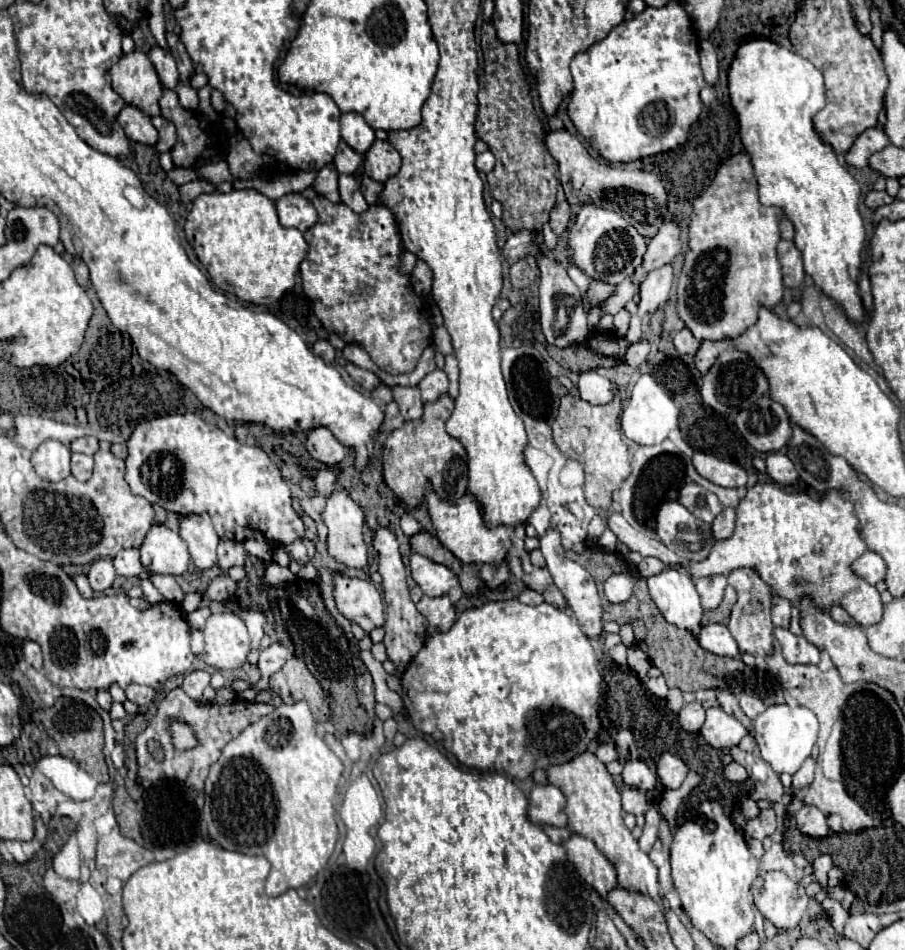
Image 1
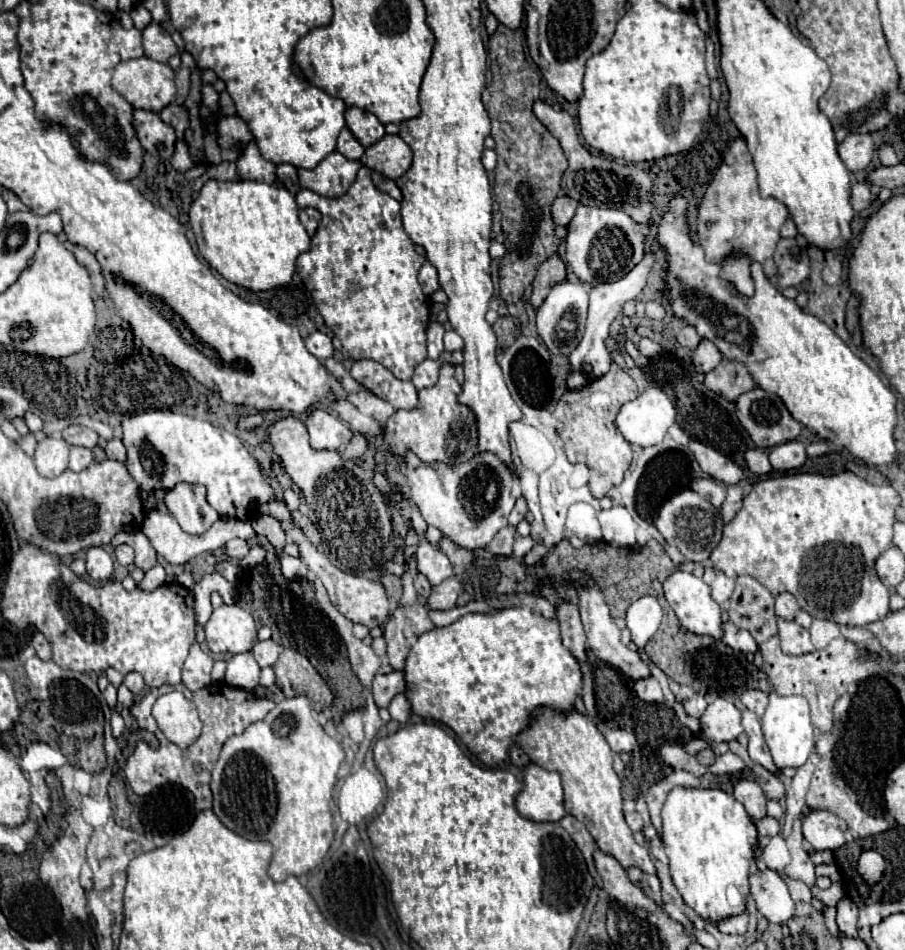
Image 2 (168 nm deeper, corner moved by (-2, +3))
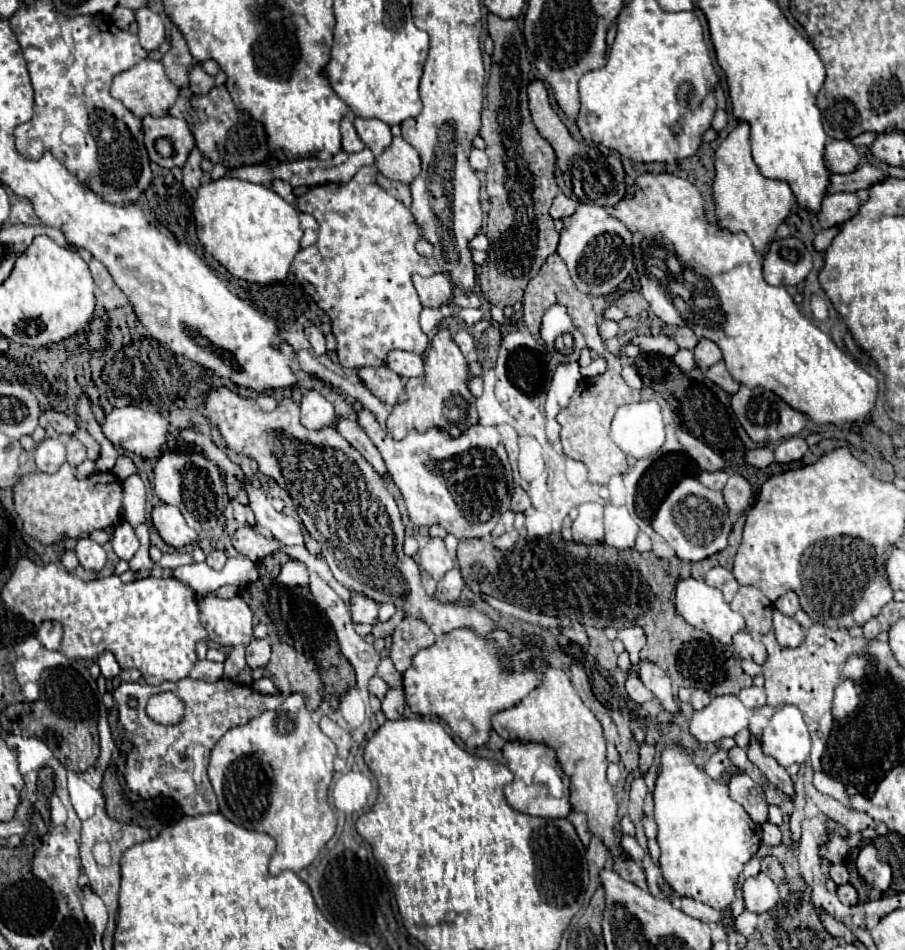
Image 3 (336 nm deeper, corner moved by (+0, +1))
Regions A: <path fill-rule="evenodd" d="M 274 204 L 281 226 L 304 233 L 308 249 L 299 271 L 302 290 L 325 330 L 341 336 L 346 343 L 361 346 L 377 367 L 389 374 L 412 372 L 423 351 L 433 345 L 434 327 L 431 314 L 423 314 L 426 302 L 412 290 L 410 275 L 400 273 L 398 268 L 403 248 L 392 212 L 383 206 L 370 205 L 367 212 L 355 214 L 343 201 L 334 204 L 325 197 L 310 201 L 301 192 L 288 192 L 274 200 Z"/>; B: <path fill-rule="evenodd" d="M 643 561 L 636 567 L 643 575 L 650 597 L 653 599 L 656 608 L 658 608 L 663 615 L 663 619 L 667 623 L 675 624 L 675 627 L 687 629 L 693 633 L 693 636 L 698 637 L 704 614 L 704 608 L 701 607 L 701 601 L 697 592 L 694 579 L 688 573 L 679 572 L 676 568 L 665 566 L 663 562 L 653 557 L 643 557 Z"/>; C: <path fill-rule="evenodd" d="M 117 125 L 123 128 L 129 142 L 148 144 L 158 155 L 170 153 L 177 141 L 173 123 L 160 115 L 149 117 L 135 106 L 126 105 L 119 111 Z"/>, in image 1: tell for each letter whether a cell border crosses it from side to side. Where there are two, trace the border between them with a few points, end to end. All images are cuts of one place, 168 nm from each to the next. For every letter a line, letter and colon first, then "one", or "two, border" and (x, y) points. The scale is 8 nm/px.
A: two, border (312, 201), (312, 206), (316, 212), (316, 219), (304, 233)
B: two, border (671, 567), (661, 569), (644, 579)
C: two, border (151, 117), (152, 125), (157, 132), (154, 146)

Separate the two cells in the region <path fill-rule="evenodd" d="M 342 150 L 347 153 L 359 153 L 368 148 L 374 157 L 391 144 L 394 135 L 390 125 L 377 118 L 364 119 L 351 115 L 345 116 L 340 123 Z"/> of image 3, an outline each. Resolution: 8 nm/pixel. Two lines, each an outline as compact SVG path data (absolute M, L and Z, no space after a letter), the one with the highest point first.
M351 115L345 116L341 120L340 133L343 151L347 153L359 153L359 151L363 151L366 148L363 140L358 135L358 131L355 129Z
M353 116L352 122L360 139L363 140L366 148L371 150L375 158L382 155L382 151L391 144L394 135L391 133L390 125L383 123L383 120Z

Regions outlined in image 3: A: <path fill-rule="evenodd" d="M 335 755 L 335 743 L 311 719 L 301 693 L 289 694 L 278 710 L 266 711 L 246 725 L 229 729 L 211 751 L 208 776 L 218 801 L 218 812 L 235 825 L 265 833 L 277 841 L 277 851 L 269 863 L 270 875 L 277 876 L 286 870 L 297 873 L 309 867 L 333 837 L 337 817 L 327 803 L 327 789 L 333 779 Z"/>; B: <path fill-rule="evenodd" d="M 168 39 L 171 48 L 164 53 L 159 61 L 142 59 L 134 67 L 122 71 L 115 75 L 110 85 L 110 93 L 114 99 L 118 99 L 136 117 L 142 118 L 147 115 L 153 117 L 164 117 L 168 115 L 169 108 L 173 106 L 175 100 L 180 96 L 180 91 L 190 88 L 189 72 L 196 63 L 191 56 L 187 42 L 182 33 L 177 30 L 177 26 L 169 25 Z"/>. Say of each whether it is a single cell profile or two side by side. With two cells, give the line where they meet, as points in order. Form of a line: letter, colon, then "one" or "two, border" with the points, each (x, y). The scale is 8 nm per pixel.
A: one
B: two, border (160, 60), (166, 76), (179, 91)

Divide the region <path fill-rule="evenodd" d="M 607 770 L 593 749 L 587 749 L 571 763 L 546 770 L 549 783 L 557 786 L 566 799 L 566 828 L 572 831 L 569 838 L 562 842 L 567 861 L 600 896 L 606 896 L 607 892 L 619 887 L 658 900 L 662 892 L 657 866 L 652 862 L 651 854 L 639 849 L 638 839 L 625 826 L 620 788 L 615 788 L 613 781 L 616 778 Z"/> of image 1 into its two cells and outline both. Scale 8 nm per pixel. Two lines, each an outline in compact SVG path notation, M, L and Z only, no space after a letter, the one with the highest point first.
M587 749L583 755L571 760L571 763L556 765L546 771L549 783L557 786L565 796L568 819L566 828L593 841L599 852L615 867L617 887L658 900L662 892L657 866L652 862L651 854L639 849L638 839L625 826L620 788L615 788L613 781L616 778L607 770L605 764L595 756L594 750Z
M572 833L562 845L568 863L600 896L606 896L607 892L617 887L615 867L599 852L593 841Z

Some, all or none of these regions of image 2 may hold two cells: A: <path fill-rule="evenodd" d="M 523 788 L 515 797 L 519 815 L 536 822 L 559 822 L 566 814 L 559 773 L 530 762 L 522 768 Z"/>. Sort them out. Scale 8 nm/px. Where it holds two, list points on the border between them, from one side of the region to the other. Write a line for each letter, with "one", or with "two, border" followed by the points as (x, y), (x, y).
A: one

